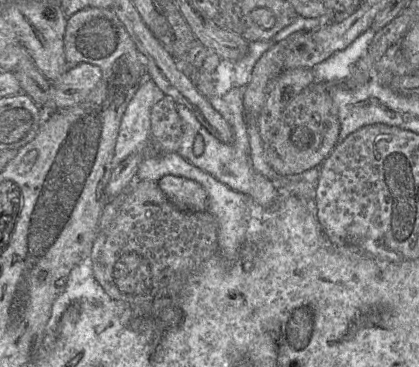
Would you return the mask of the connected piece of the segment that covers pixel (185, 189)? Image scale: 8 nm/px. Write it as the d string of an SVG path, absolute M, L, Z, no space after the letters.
M166 175L158 181L165 196L180 210L204 212L208 198L205 189L197 182L174 175Z

